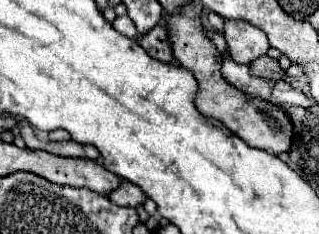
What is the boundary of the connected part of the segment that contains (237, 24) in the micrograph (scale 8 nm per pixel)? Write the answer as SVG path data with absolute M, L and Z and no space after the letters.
M226 21L224 37L228 43L230 57L236 63L252 63L260 55L266 55L270 47L266 33L246 21Z

